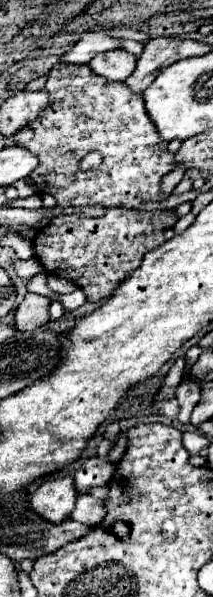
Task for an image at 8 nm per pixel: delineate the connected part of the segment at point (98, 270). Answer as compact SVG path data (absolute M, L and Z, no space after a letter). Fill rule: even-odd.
M112 208L100 218L88 216L58 216L46 228L42 228L34 238L34 250L38 260L44 264L48 274L58 274L62 278L74 280L78 288L84 290L88 302L100 302L110 296L116 286L134 272L146 252L160 246L164 236L146 236L150 232L164 232L176 224L172 210L140 212L126 208Z

